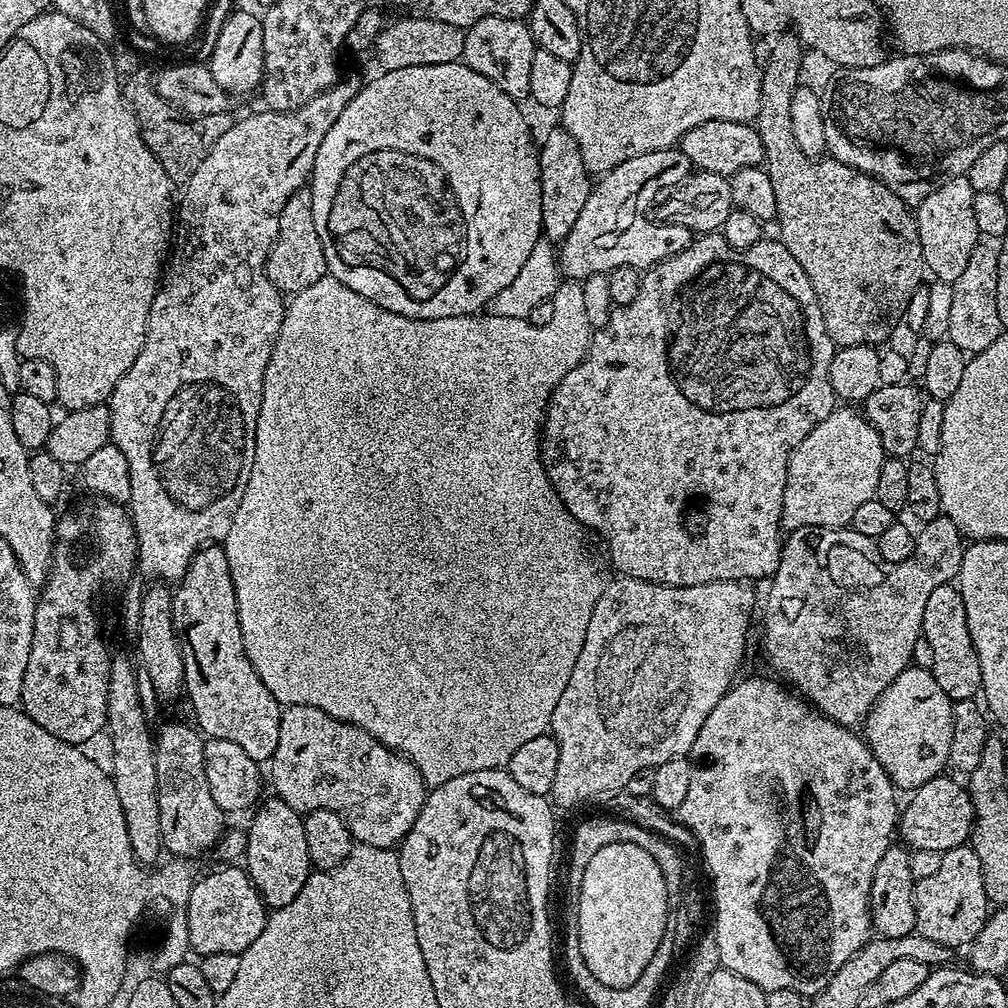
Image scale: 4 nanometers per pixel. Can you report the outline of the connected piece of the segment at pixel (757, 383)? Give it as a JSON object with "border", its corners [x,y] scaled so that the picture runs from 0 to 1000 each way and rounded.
{"border":[[[694,232],[688,237],[681,248],[661,256],[655,262],[642,267],[635,275],[635,287],[633,296],[629,300],[614,303],[606,311],[599,325],[590,326],[586,330],[583,348],[573,363],[558,375],[558,379],[548,388],[548,395],[544,399],[538,428],[536,430],[536,457],[540,460],[540,465],[544,471],[544,477],[548,480],[549,486],[554,490],[554,494],[560,499],[560,504],[567,511],[568,517],[572,521],[580,520],[583,524],[588,524],[591,528],[599,531],[599,536],[603,539],[603,548],[607,551],[607,560],[612,563],[615,571],[633,573],[641,577],[650,579],[660,579],[666,583],[680,583],[681,581],[696,581],[704,577],[716,577],[717,575],[733,575],[735,577],[751,577],[750,575],[761,576],[774,561],[774,546],[776,543],[776,517],[778,514],[778,487],[780,486],[780,470],[782,469],[782,459],[786,453],[786,448],[830,404],[831,398],[823,383],[823,359],[829,350],[830,344],[826,341],[823,331],[819,327],[819,319],[815,319],[815,304],[812,304],[812,296],[808,292],[808,284],[804,284],[804,276],[800,276],[800,268],[788,260],[788,252],[780,248],[780,244],[774,241],[773,237],[756,236],[748,244],[743,246],[729,246],[720,240],[717,232]]]}

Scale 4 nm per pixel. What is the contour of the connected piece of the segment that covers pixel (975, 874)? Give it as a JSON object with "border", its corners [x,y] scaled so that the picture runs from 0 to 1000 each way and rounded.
{"border":[[[963,839],[943,841],[932,850],[933,858],[922,869],[909,873],[909,925],[945,942],[964,936],[980,914],[982,894],[974,875],[974,855]]]}

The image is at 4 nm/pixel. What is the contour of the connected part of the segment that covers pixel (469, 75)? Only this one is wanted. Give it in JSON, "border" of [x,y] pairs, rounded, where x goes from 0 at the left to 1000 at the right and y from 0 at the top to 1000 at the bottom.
{"border":[[[458,62],[450,63],[439,63],[438,65],[403,65],[403,69],[378,70],[374,79],[369,79],[358,86],[356,93],[349,98],[347,105],[339,109],[339,114],[335,116],[335,121],[327,125],[323,137],[315,145],[315,153],[312,157],[310,174],[308,176],[308,189],[310,191],[310,207],[312,208],[312,228],[315,228],[315,236],[319,240],[319,248],[323,252],[323,264],[325,273],[331,275],[335,280],[347,284],[351,292],[359,292],[359,296],[367,296],[375,304],[387,308],[391,312],[406,313],[412,317],[430,317],[431,315],[450,315],[451,313],[466,313],[475,311],[477,307],[484,304],[487,298],[496,288],[506,283],[510,279],[518,264],[522,263],[522,258],[527,255],[530,242],[538,237],[538,192],[536,191],[536,156],[533,144],[528,144],[528,135],[524,132],[524,123],[520,120],[520,115],[516,112],[517,104],[508,99],[486,77],[478,77],[470,69],[463,67]]]}

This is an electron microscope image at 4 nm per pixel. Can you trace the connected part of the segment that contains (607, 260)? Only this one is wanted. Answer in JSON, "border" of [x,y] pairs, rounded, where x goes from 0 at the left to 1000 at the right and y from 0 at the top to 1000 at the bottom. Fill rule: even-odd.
{"border":[[[673,145],[649,149],[641,153],[633,153],[633,157],[625,157],[605,170],[598,172],[588,182],[587,190],[581,196],[581,204],[577,204],[577,212],[573,212],[573,220],[569,220],[569,228],[554,246],[555,269],[563,277],[578,279],[585,273],[603,271],[603,262],[607,262],[607,250],[599,250],[599,244],[593,244],[593,206],[603,208],[599,212],[609,212],[611,207],[611,187],[648,187],[652,192],[662,191],[671,183],[676,183],[684,171],[688,170],[685,157]]]}

